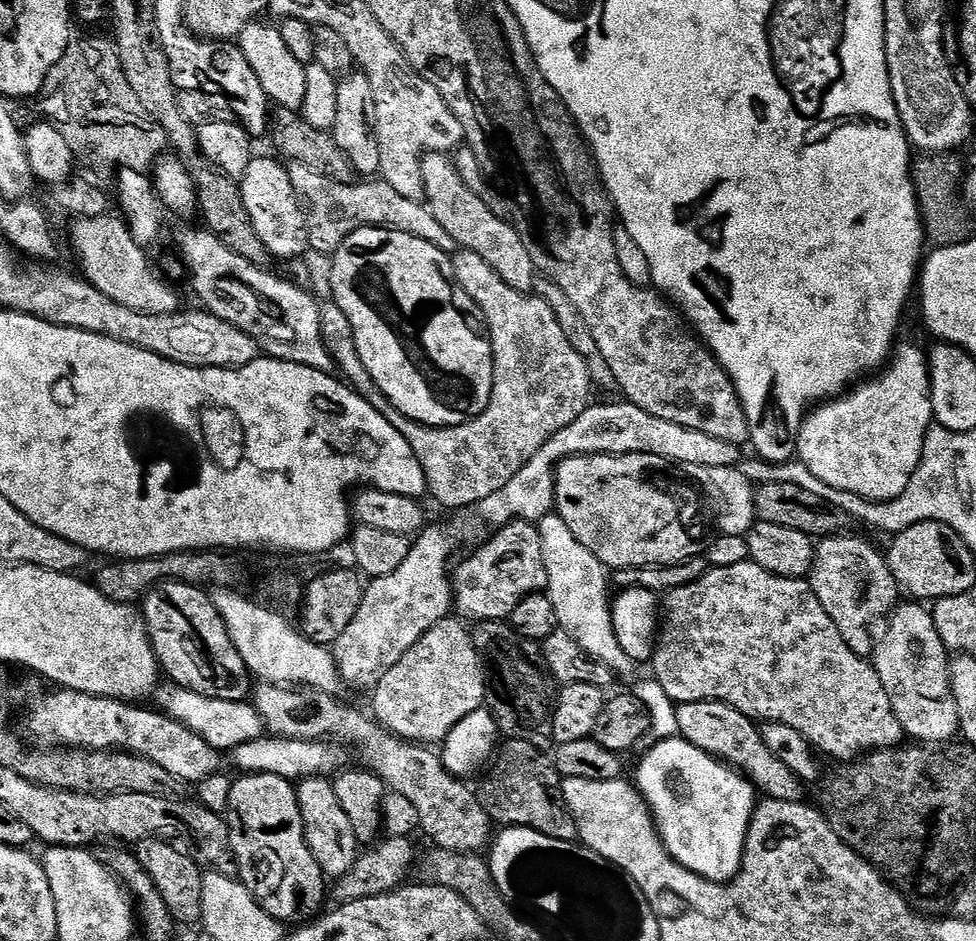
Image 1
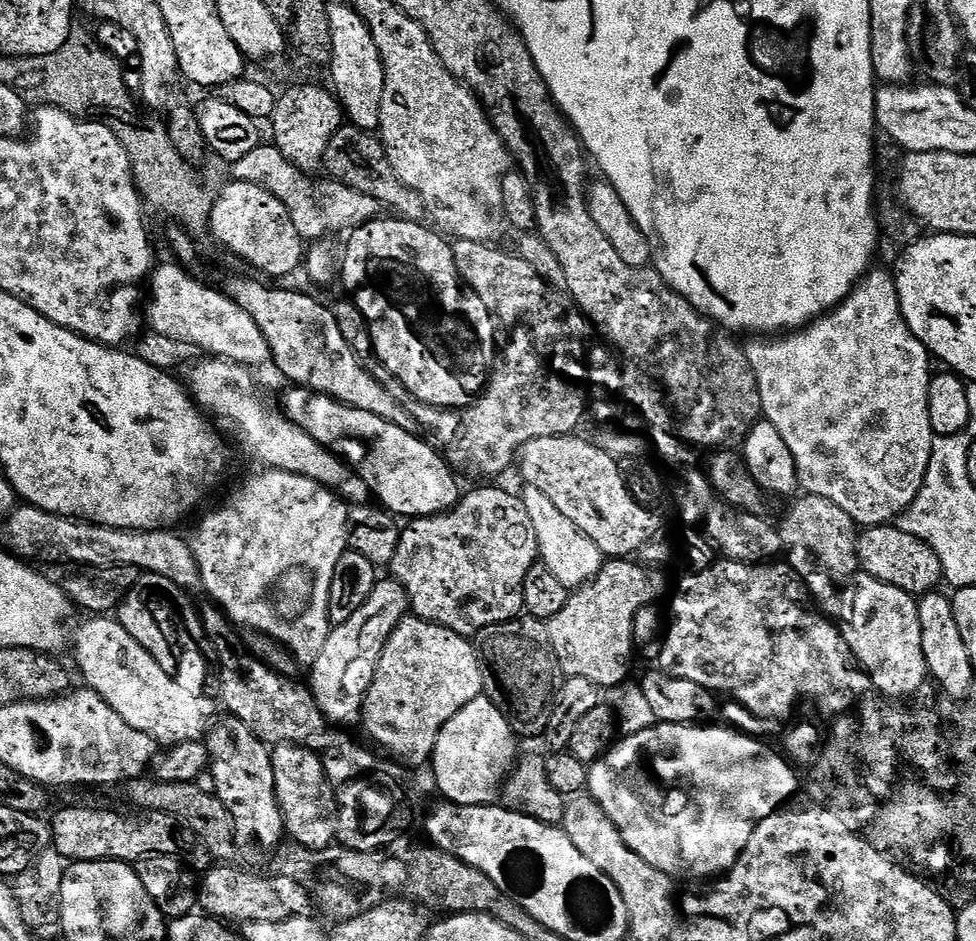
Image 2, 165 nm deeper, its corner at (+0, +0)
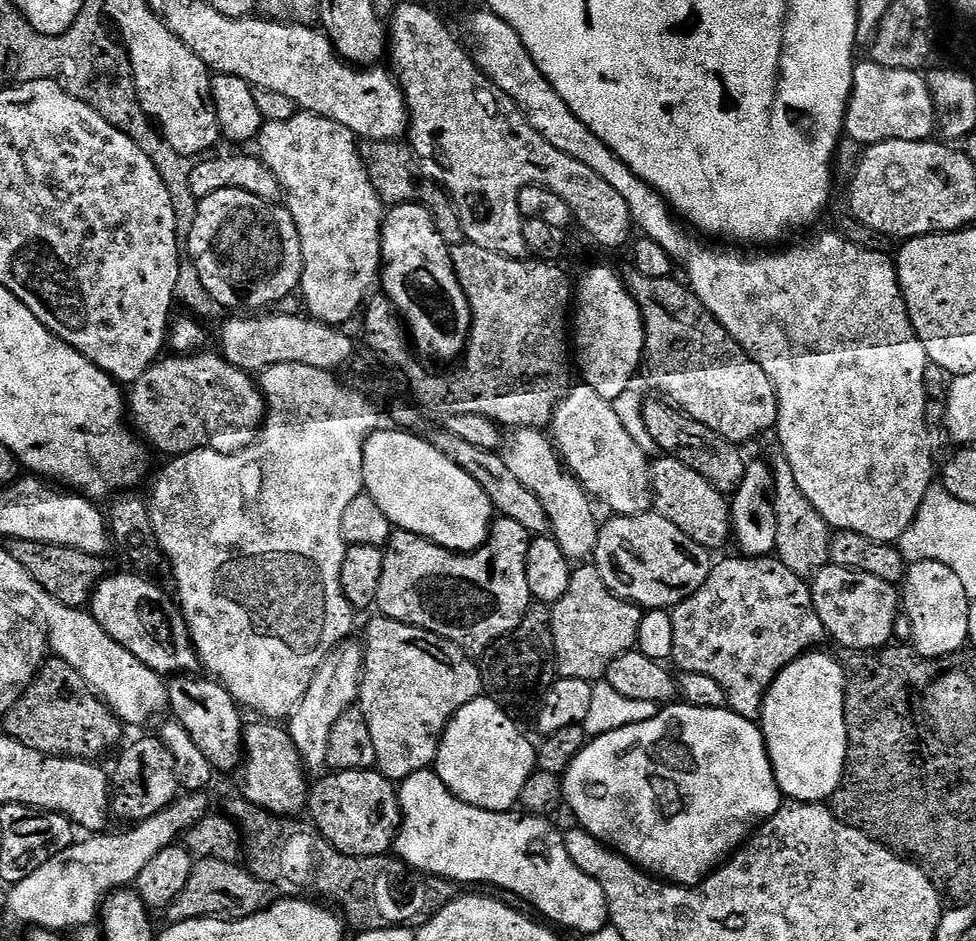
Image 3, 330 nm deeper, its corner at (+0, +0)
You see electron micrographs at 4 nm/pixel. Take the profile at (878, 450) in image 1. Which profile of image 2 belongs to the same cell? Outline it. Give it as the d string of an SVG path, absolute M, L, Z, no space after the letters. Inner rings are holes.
M879 266L873 267L864 273L860 283L852 289L851 294L839 306L832 309L831 312L825 312L811 324L806 324L787 334L749 340L752 341L749 344L745 343L743 350L758 378L758 390L762 398L760 410L763 419L772 424L774 430L778 430L778 434L782 434L782 442L786 442L786 446L790 446L790 454L794 454L794 466L799 487L804 488L803 491L807 495L821 496L834 502L834 506L842 506L842 510L846 510L846 514L850 514L850 518L860 526L891 525L901 512L907 512L914 502L914 498L922 490L922 482L926 478L926 470L930 466L934 433L930 420L928 391L934 372L933 369L928 369L928 360L930 361L928 348L912 333L902 314L895 275L889 269L887 272L886 269L879 268Z

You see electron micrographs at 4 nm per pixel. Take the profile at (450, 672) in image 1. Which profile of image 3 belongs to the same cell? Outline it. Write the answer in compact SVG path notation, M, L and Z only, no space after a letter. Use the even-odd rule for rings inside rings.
M377 615L368 624L368 641L364 644L364 664L359 673L358 710L364 716L374 742L375 767L383 776L399 782L415 772L425 771L433 763L441 735L448 721L460 707L482 692L480 669L458 645L433 632L403 624L388 616Z

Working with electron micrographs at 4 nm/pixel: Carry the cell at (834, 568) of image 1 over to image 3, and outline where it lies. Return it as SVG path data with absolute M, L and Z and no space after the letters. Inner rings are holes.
M783 458L771 461L774 473L774 487L770 492L770 508L776 521L775 555L786 567L794 570L799 576L807 577L829 563L828 538L830 529L826 521L820 517L818 510L810 506L810 502L800 493L792 480L792 471Z

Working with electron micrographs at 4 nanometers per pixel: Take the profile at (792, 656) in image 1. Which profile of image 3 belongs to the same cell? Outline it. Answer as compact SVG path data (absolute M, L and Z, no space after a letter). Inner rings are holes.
M744 556L740 560L724 560L713 563L712 572L697 592L691 592L685 600L671 609L674 626L672 646L673 665L686 672L706 674L714 678L728 699L727 707L742 718L755 721L759 717L768 685L780 670L797 656L815 649L826 633L822 618L814 610L809 581L790 570L779 558L772 556Z

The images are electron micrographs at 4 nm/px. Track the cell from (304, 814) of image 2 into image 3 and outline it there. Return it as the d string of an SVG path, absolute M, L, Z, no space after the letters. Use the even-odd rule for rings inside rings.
M260 723L264 724L244 724L242 767L238 772L239 795L273 816L295 817L305 811L310 795L310 780L304 777L305 765L287 731L279 723Z

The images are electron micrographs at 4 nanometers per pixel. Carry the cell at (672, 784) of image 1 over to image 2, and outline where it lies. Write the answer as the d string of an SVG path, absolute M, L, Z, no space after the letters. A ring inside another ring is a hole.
M657 722L651 728L644 729L640 733L625 735L623 738L617 739L599 760L593 762L588 770L587 795L596 800L598 806L602 806L606 818L610 818L610 822L614 822L618 834L622 834L622 842L626 842L626 846L630 850L634 850L634 854L638 854L638 858L650 862L650 866L654 866L654 870L662 870L667 876L679 878L681 881L683 881L682 879L704 880L707 876L716 878L721 874L727 874L738 862L742 850L746 850L746 842L750 842L750 834L754 834L754 830L766 818L781 811L791 801L788 799L796 792L795 770L797 771L797 769L781 753L780 757L774 749L767 748L762 742L763 739L747 736L745 732L737 732L735 728L727 726L708 727L712 726Z

